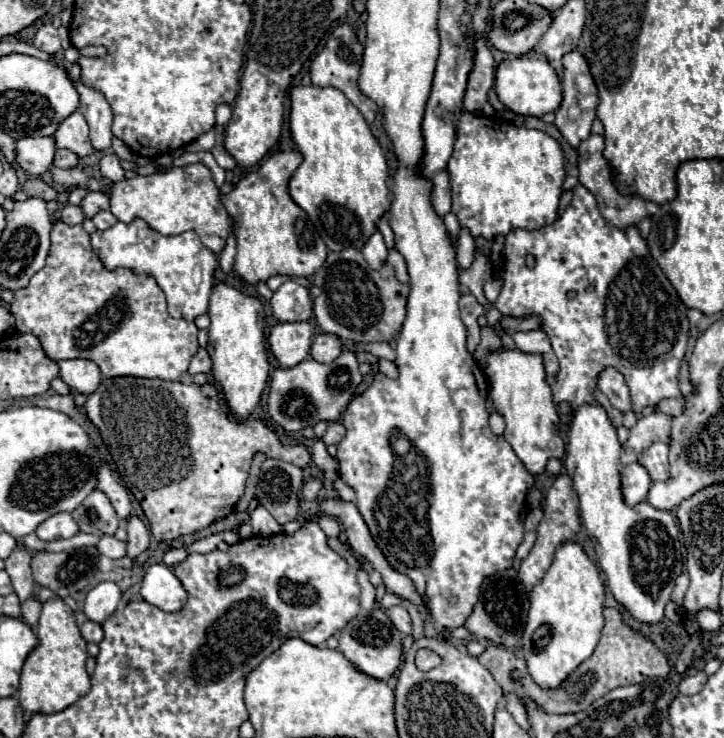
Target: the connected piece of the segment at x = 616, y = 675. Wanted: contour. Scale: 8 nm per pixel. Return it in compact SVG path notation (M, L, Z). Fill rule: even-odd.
M604 609L604 619L606 621L604 621L602 637L600 637L596 651L584 663L580 663L564 679L564 683L560 687L556 687L556 691L548 691L548 689L532 683L532 677L526 673L524 657L504 649L504 647L494 647L494 645L486 647L486 651L478 657L478 661L492 673L496 683L502 687L504 695L510 695L510 693L516 695L522 705L524 705L524 695L528 695L528 699L532 699L544 713L550 713L550 715L580 713L592 701L604 697L608 691L612 691L616 687L642 683L648 677L668 677L668 673L670 673L668 659L652 641L644 639L634 629L630 629L622 621L622 617L616 609ZM512 671L516 671L520 675L520 679L512 679Z

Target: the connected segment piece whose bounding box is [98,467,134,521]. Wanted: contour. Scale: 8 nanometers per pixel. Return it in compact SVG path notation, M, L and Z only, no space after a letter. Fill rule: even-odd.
M102 467L100 473L98 473L98 489L104 491L108 495L108 499L112 501L116 513L120 519L128 521L132 515L134 515L134 505L132 505L132 499L130 499L130 493L124 485L120 485L108 467Z

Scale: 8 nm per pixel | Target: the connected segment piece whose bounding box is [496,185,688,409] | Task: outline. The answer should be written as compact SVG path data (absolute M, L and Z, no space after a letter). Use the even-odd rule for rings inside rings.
M576 185L572 191L572 203L552 225L536 231L516 229L508 233L502 265L504 283L496 309L518 317L534 313L544 319L544 331L560 361L560 371L552 385L556 405L560 401L568 401L572 409L576 409L582 403L596 403L590 391L596 387L596 375L604 367L622 367L618 371L626 377L626 383L646 383L646 399L652 399L652 405L668 397L680 397L678 369L688 341L684 303L650 255L638 227L632 225L622 231L610 225L602 219L594 195L584 185ZM528 253L536 257L534 269L524 265ZM636 369L652 369L652 377L636 377Z

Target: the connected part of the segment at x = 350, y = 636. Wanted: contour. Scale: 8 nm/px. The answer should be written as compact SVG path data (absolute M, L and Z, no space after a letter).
M376 607L364 617L362 615L354 617L342 629L340 651L362 673L366 673L366 675L370 675L374 679L388 681L396 673L400 663L402 663L402 635L400 635L400 631L396 631L396 627L392 627L392 621L388 619L386 611Z

